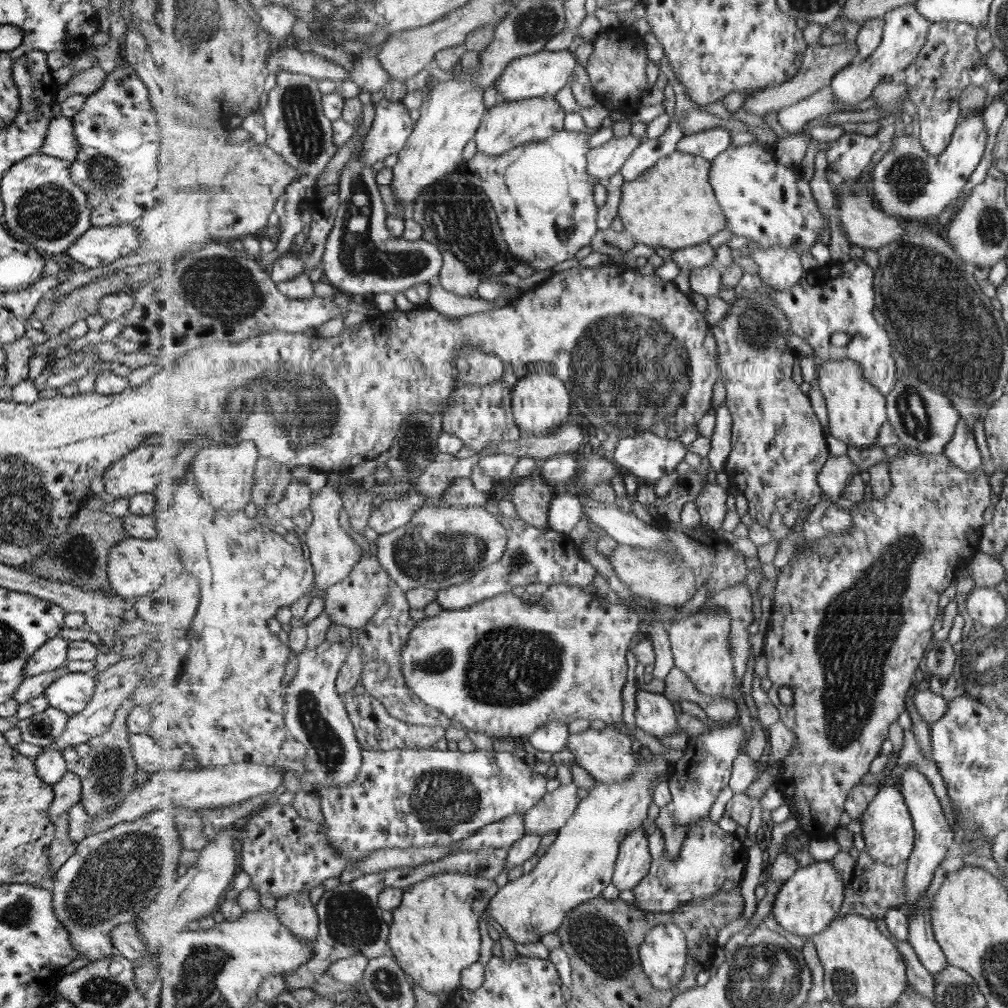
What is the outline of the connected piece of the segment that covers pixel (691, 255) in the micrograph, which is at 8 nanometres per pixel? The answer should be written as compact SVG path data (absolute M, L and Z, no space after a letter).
M707 243L673 251L671 259L681 268L681 275L672 282L675 282L677 288L685 295L691 296L693 294L692 287L690 286L691 272L697 268L711 265L711 262L715 260L716 254L717 250Z

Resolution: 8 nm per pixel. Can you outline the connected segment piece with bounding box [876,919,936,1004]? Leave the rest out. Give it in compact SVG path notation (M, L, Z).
M883 919L877 922L879 930L887 934L892 941L896 942L897 948L901 951L907 966L908 982L919 994L925 998L930 998L931 1002L936 1002L935 978L929 973L929 970L922 964L916 950L909 941L898 941L896 936L889 932L887 923Z

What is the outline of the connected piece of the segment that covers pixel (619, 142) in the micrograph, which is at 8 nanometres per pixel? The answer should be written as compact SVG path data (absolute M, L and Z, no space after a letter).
M630 132L626 136L612 137L600 147L592 148L588 157L589 174L606 186L608 180L620 172L633 151L641 146L645 138L646 136Z

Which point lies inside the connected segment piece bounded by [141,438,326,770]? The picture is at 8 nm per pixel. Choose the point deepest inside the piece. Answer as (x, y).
(227, 708)

